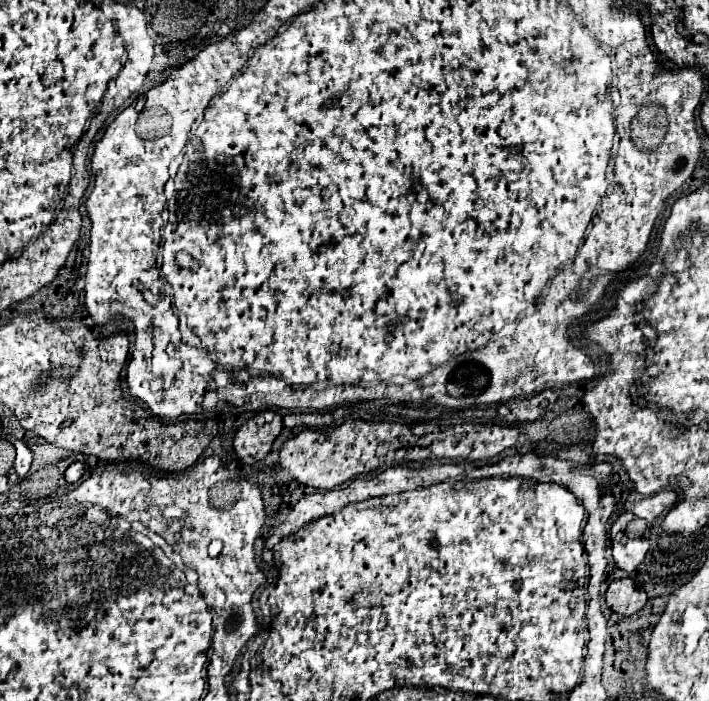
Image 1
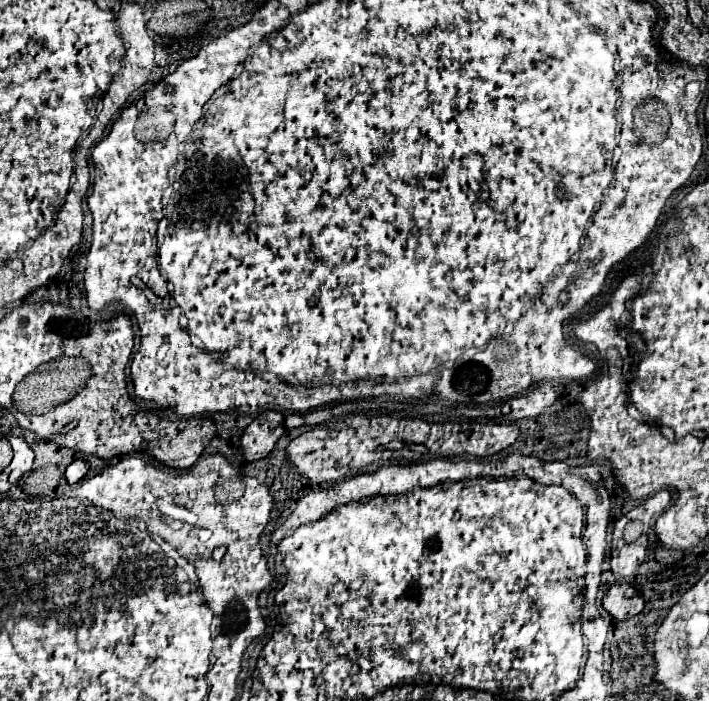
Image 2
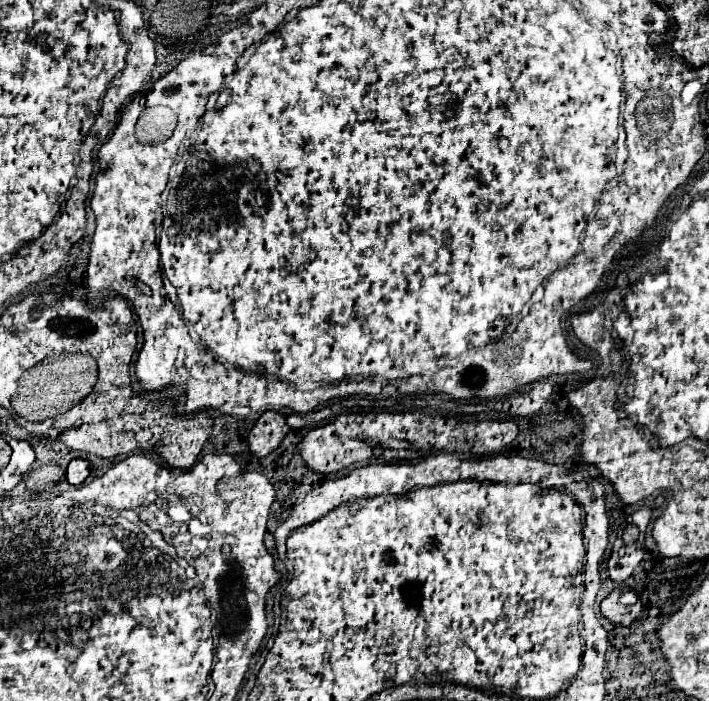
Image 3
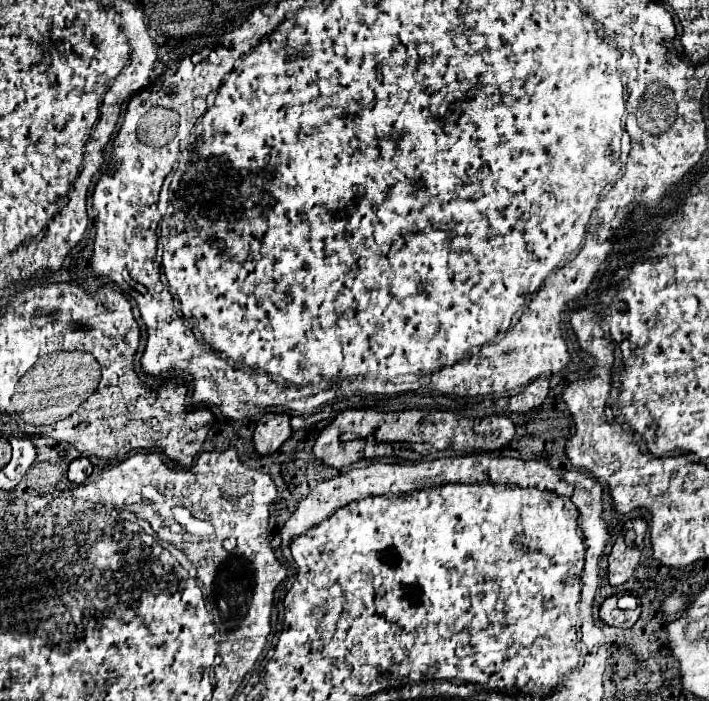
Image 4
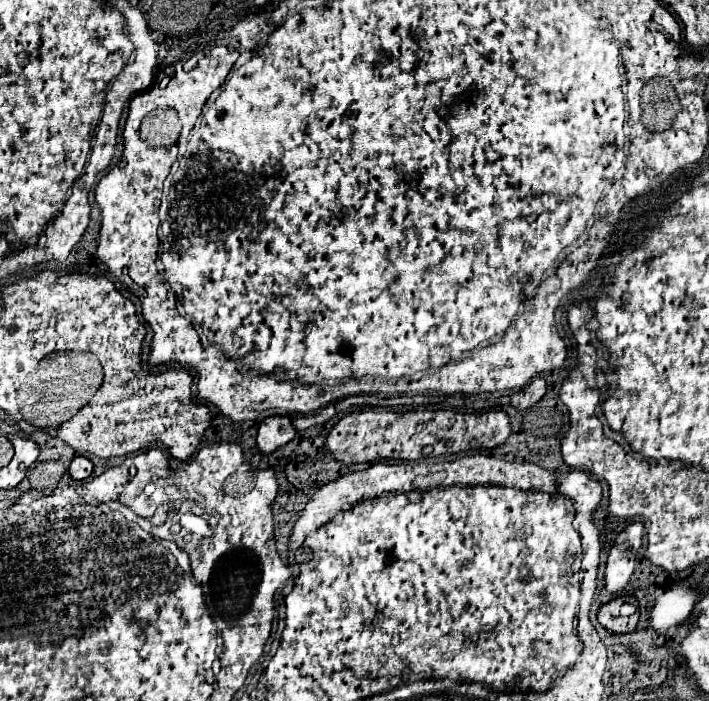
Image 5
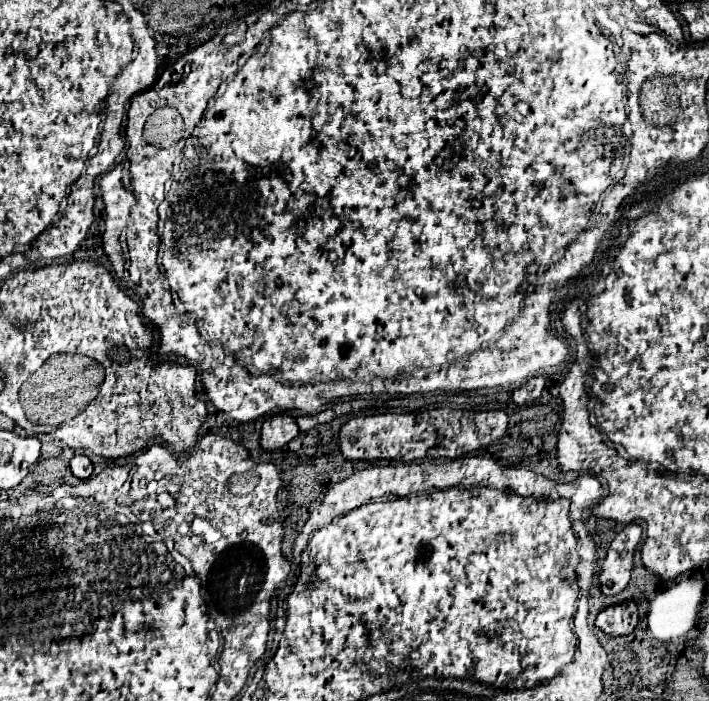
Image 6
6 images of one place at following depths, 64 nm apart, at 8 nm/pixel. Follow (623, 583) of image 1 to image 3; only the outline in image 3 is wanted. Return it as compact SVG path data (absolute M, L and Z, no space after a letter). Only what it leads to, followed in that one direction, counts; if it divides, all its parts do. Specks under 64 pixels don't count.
M612 590L612 592L602 600L600 610L602 610L602 614L604 614L610 622L628 626L628 624L632 624L632 622L640 616L640 612L642 612L642 604L636 602L636 604L632 604L632 606L624 606L624 604L618 602L620 594L622 594L620 590Z

